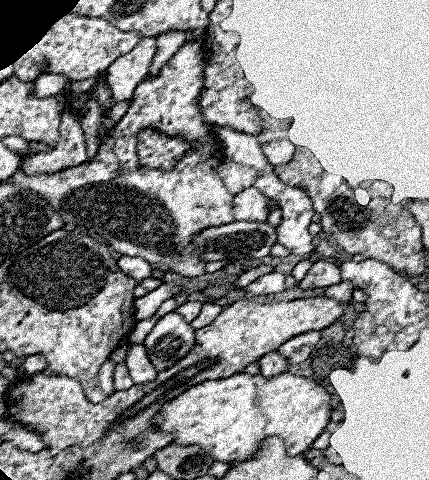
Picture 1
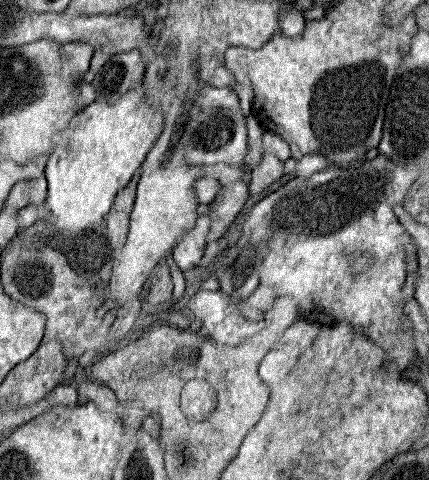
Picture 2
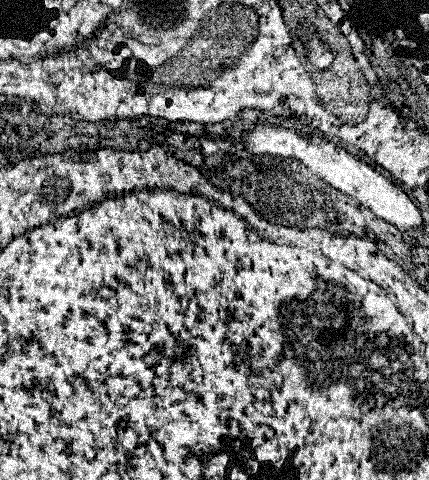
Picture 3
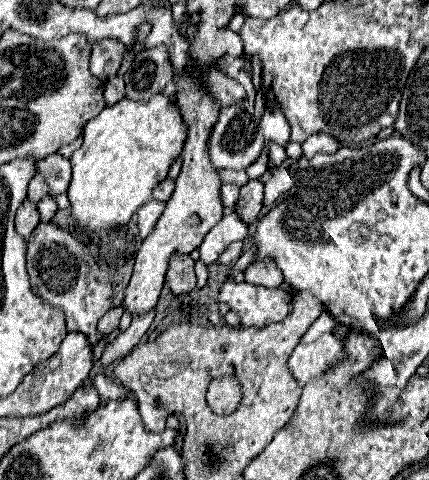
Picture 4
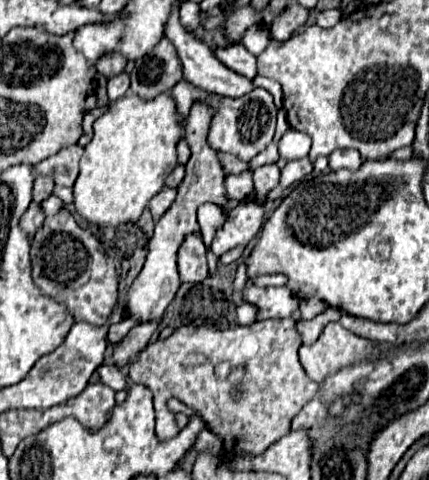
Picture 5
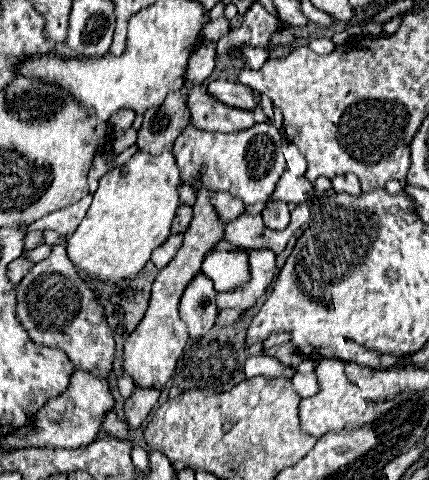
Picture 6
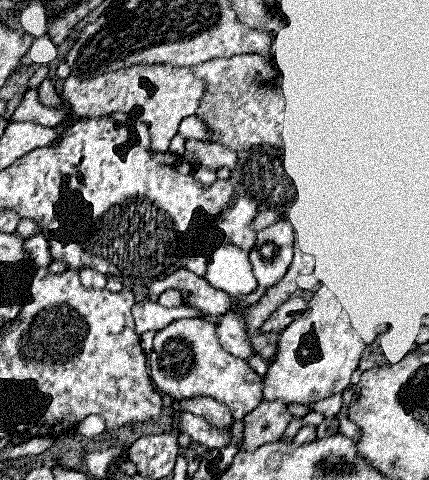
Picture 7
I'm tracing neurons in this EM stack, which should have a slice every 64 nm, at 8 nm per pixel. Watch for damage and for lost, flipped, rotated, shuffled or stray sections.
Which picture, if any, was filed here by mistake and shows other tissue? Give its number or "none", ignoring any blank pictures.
3

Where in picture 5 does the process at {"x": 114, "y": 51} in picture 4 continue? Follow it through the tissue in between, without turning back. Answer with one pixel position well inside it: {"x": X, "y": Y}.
{"x": 112, "y": 65}

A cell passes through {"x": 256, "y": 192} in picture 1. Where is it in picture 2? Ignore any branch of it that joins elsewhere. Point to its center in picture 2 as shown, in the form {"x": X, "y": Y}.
{"x": 264, "y": 298}

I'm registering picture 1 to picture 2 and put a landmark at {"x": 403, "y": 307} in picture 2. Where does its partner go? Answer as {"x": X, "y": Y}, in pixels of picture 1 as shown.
{"x": 157, "y": 83}

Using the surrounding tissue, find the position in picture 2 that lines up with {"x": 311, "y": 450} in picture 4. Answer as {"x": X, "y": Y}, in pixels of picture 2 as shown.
{"x": 283, "y": 452}

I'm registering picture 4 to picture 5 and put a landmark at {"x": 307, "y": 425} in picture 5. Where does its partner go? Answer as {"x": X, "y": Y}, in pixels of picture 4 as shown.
{"x": 289, "y": 439}

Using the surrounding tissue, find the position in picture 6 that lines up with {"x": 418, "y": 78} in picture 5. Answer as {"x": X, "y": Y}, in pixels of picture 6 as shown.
{"x": 411, "y": 111}

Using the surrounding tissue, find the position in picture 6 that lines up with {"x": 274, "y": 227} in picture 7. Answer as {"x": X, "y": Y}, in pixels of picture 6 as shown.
{"x": 201, "y": 320}

